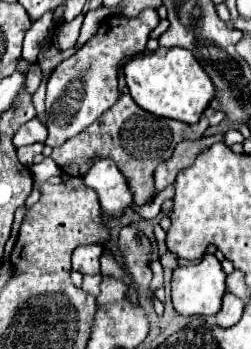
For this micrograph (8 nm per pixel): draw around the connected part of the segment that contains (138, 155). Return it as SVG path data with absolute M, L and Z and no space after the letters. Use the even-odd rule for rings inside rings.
M126 93L104 113L104 117L96 119L88 129L84 129L76 137L68 139L64 145L56 147L52 151L52 159L58 163L58 167L66 175L84 177L96 159L110 157L116 161L120 171L128 177L130 187L134 191L134 203L144 205L146 199L154 195L154 193L146 193L146 191L150 191L152 173L154 173L156 165L160 161L166 161L172 155L176 143L180 143L182 139L200 139L206 129L208 129L208 119L204 115L202 115L200 123L196 123L196 125L180 123L174 119L160 119L160 117L150 115L148 111L140 109Z

